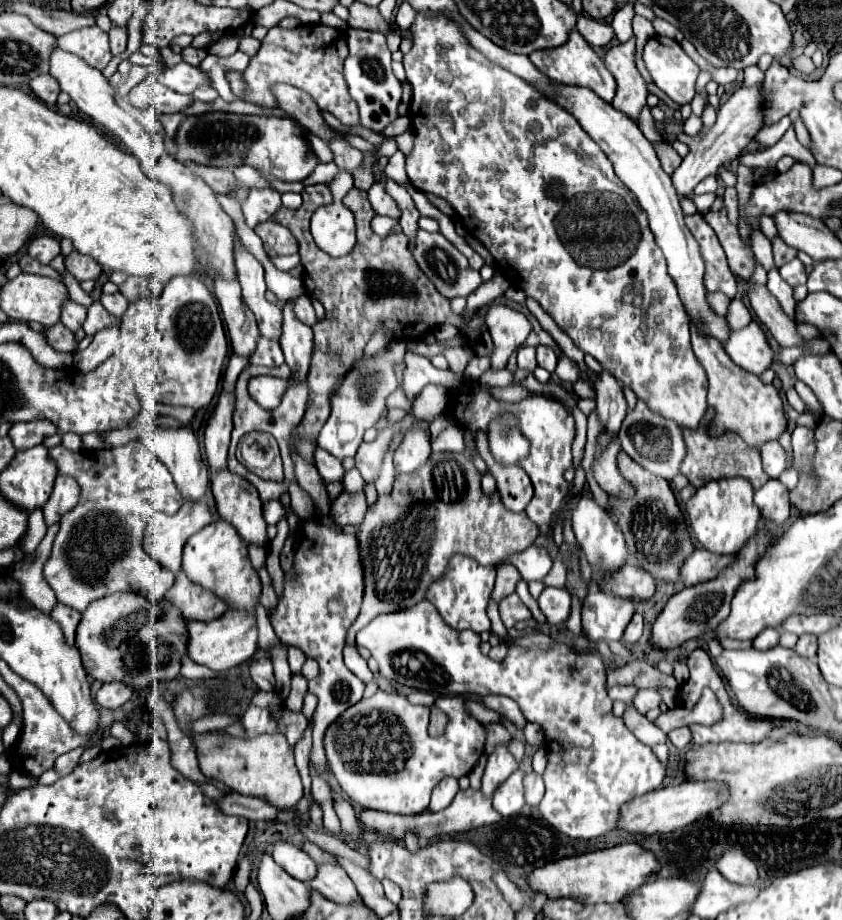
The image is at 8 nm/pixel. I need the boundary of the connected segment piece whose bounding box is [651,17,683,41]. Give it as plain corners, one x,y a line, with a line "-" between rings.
655,17
651,23
653,23
657,35
665,35
665,37
671,37
675,41
683,41
683,33
679,29
675,29
671,23
667,23
667,21
659,19
659,17

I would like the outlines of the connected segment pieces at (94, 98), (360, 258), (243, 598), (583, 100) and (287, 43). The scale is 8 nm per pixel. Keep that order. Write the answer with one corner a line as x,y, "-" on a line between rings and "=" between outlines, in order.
55,45
55,49
51,51
51,75
59,81
61,91
65,91
85,115
89,115
95,123
107,127
139,161
155,163
165,153
163,127
157,119
157,113
153,109
135,109
125,99
119,99
115,89
107,83
99,69
93,69
75,53
63,51
59,45
=
309,185
303,189
303,205
295,211
281,207
277,211
277,223
291,229
291,233
299,241
299,255
301,263
305,267
305,287
309,295
317,297
325,307
325,319
313,325
313,357
311,357
311,369
309,369
309,389
311,399
305,411
305,417
301,425
295,429
295,435
319,435
321,427
325,425
329,413
331,413
331,397
339,381
355,367
355,361
359,361
363,347
367,341
375,335
379,327
387,331
391,341
401,339
421,339
423,335
431,333
437,325
455,325
465,337
467,345
475,351
475,355
489,355
493,349
489,331
485,327
485,309
477,309
469,319
465,315
457,315
451,311
447,297
443,297
435,285
431,285
431,279
423,275
423,271
417,267
409,253
409,239
403,233
389,235
385,239
377,237
369,223
375,215
373,207
369,205
367,193
359,189
351,189
343,197
343,205
347,205
357,223
357,245
353,253
345,257
329,257
325,251
321,251
311,233
309,233
309,221
311,215
319,205
327,205
333,201
331,189
327,185
=
223,519
209,523
187,539
187,545
183,547
183,571
189,575
191,581
213,591
233,609
253,611
261,593
261,581
249,561
247,543
239,537
235,527
=
551,81
555,87
555,103
567,109
579,125
591,135
591,139
603,149
603,153
611,159
617,177
625,183
627,189
631,189
645,213
649,215
649,227
655,235
655,243
661,247
667,265
669,265
669,275
673,277
681,301
687,309
689,315
701,319
701,333
719,339
721,343
729,337
729,325
723,317
717,317
707,301
705,301
705,285
703,285
703,259
699,255
697,241
689,233
689,229
683,223
683,211
679,205
679,195
675,193
675,187
671,185
671,177
663,171
659,157
653,149
653,145
645,139
637,123
627,117
625,113
617,111
611,107
611,103
603,101
599,95
595,95
587,87
575,87
575,85
563,85
559,81
=
299,25
299,29
279,29
271,27
255,57
251,57
249,67
243,71
243,81
247,83
247,91
243,99
273,109
279,105
271,87
275,83
287,83
297,89
309,93
321,111
335,115
343,125
357,125
359,111
355,101
347,91
347,83
343,79
343,61
347,57
347,41
345,33
335,27
325,25

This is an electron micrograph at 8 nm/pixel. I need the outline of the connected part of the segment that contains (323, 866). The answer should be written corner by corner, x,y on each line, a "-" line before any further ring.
319,863
317,875
309,885
335,903
353,903
355,899
359,899
357,889
347,873
333,863

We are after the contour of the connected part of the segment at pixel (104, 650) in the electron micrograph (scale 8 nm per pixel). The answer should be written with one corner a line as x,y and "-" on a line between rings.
115,593
85,609
75,641
89,677
101,683
121,681
133,691
145,691
179,677
181,661
187,657
187,619
169,599
153,603
137,593

